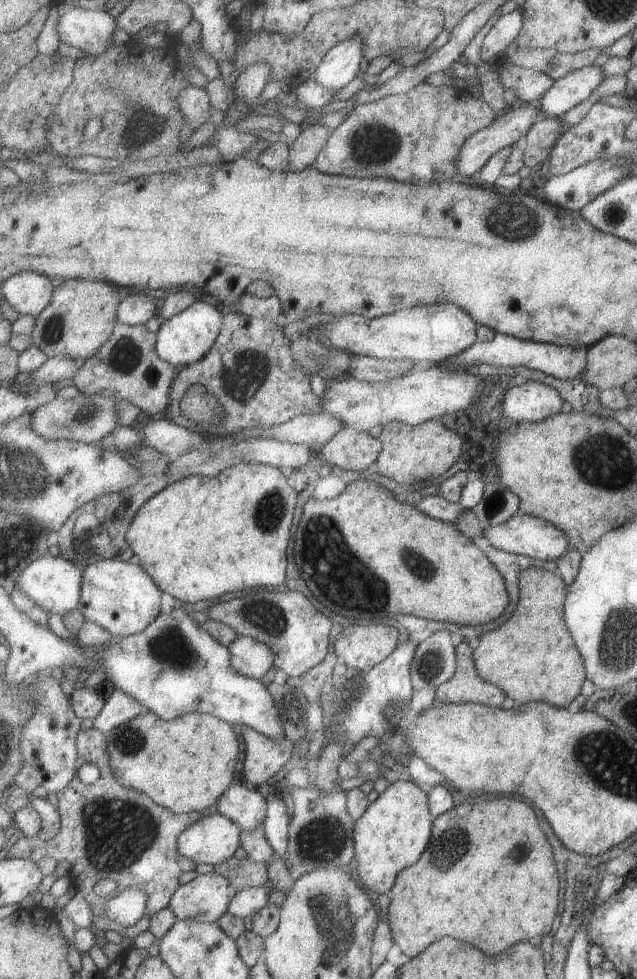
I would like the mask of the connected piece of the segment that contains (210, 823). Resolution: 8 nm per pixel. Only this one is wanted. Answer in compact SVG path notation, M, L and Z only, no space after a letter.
M205 813L178 838L182 855L199 864L218 865L235 856L243 846L242 828L227 815Z

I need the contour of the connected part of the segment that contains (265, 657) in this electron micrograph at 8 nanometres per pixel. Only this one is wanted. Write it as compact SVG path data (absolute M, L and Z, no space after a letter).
M239 636L229 648L232 652L232 665L239 674L261 680L275 667L274 650L256 638Z

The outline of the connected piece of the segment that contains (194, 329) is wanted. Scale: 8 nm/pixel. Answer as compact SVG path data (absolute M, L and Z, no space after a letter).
M197 301L182 313L160 323L157 330L157 352L163 360L170 362L173 366L186 367L199 362L218 341L223 325L224 316L215 306L204 301Z

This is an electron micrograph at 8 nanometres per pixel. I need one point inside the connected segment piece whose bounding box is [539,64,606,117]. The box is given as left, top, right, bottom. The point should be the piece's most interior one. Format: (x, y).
(566, 93)

